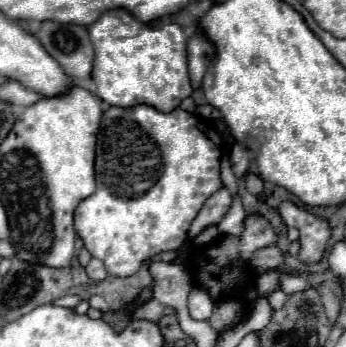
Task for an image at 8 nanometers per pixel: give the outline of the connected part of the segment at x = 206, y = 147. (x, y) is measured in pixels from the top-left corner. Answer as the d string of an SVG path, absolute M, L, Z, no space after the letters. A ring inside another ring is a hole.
M139 104L133 108L111 106L103 114L97 140L97 190L75 208L75 232L85 242L91 256L103 260L109 274L127 278L153 256L167 250L179 250L207 196L223 188L220 176L222 139L205 120L181 108L163 114L147 104Z

